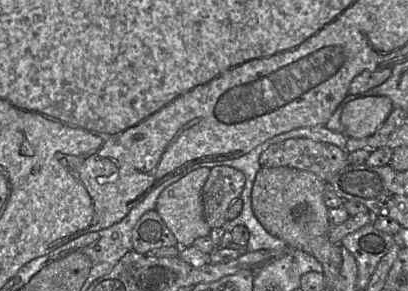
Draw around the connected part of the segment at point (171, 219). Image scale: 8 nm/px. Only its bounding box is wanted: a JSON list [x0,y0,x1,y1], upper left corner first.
[155,167,211,247]

